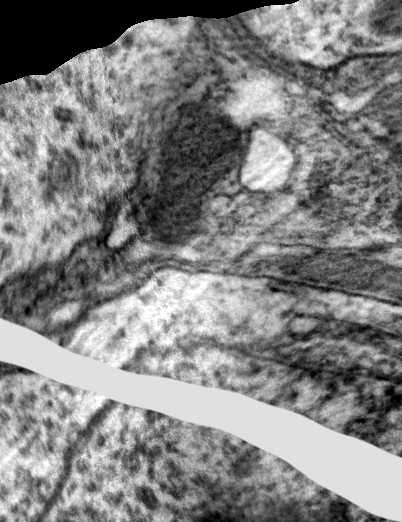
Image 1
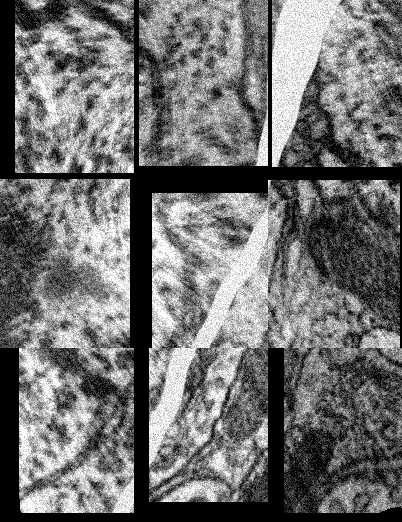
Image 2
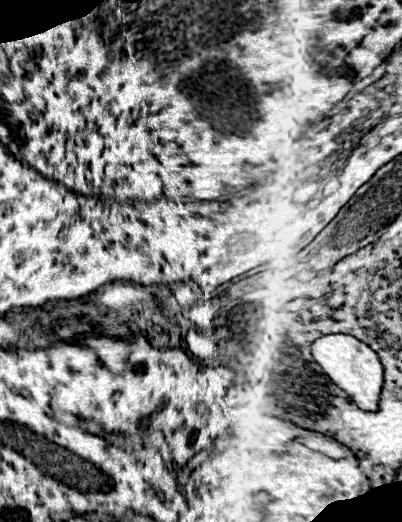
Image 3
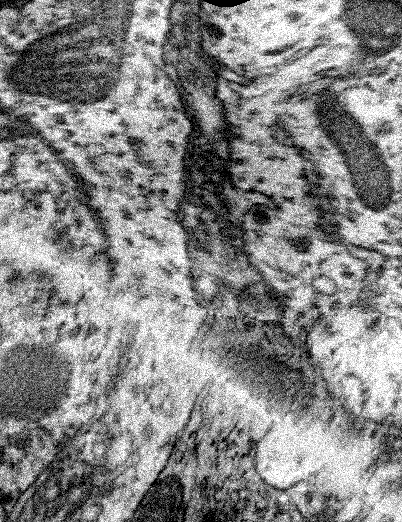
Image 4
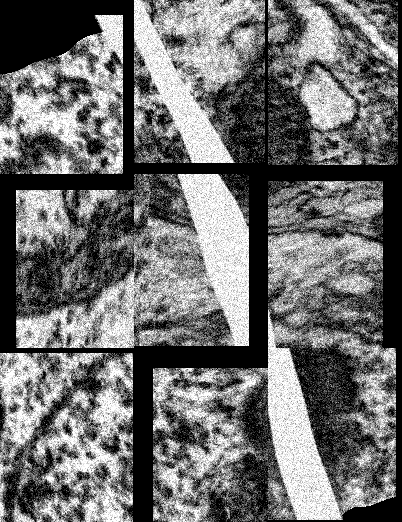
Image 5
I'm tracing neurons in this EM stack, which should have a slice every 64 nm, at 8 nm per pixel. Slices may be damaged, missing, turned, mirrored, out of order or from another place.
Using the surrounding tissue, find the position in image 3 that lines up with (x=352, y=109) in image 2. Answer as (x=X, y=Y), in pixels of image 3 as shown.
(x=158, y=379)

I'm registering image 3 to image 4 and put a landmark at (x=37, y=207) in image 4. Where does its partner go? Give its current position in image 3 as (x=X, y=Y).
(x=87, y=145)

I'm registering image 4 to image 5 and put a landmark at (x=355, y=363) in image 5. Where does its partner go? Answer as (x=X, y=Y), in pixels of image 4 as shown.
(x=29, y=427)

